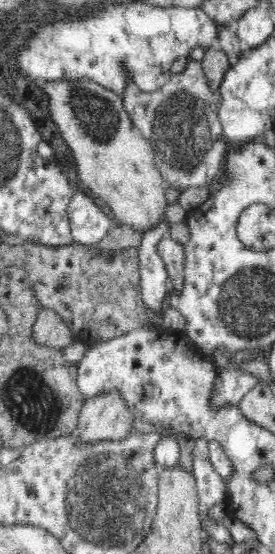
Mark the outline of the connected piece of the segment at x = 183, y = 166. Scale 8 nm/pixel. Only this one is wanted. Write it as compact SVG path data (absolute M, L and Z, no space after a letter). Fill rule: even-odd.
M188 57L184 71L172 73L161 88L143 92L134 83L128 70L123 90L123 107L133 124L149 141L166 186L181 189L187 186L203 186L203 182L215 180L221 173L221 160L229 148L218 117L221 106L219 94L215 93L204 76L202 63Z

